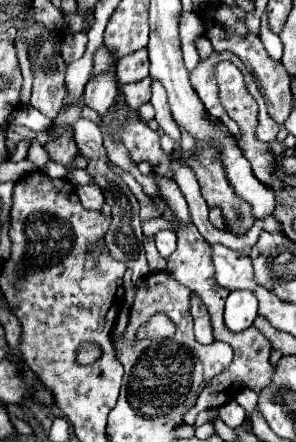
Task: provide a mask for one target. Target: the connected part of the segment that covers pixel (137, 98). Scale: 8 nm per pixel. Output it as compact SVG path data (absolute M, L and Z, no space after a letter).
M148 78L136 82L136 84L124 84L122 86L124 90L124 96L126 96L126 102L128 106L136 112L142 104L148 102Z

